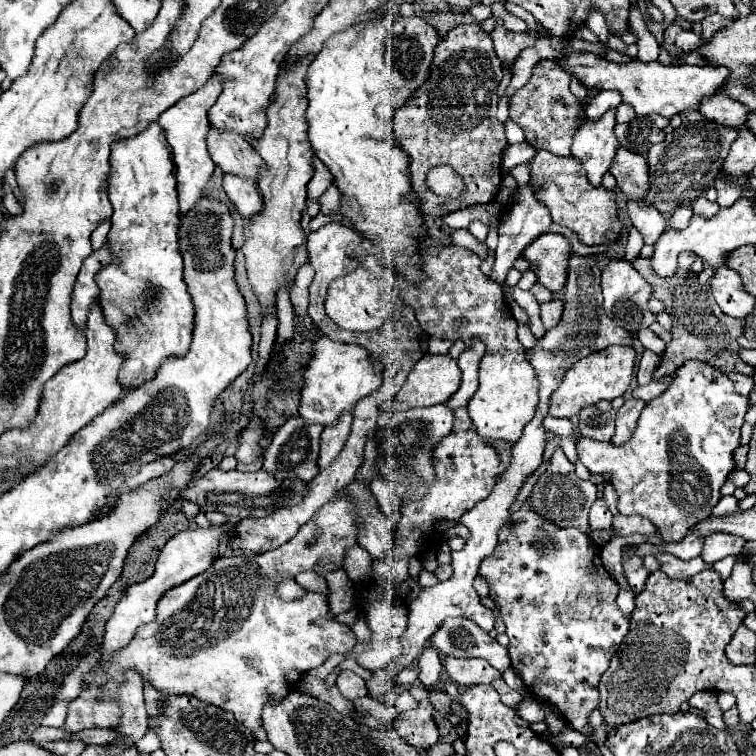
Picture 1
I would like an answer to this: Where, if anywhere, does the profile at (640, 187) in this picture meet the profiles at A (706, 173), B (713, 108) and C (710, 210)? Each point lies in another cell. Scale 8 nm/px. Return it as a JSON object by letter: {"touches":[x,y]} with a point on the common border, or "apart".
{"A":{"touches":[648,178]},"B":"apart","C":"apart"}

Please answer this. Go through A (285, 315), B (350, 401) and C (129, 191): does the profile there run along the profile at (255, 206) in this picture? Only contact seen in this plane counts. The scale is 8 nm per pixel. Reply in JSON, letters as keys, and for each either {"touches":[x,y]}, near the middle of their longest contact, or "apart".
{"A":"apart","B":"apart","C":"apart"}

